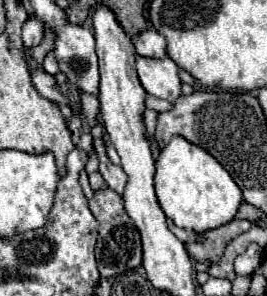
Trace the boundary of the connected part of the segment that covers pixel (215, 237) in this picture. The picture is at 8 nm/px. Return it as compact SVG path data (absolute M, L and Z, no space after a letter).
M233 219L229 221L227 225L223 227L217 227L217 229L211 229L205 233L205 241L203 243L191 243L191 245L185 245L189 255L195 257L197 261L219 261L221 255L223 255L223 249L225 245L251 229L251 223L249 221L239 221L239 219Z

